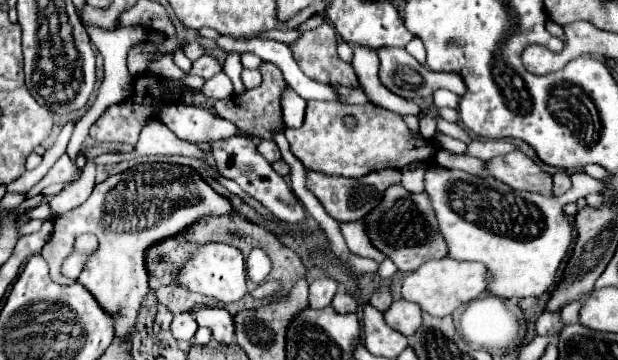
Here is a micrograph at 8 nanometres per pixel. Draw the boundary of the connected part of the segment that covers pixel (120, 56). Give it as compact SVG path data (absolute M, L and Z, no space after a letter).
M140 25L135 26L124 26L124 28L118 28L118 30L100 30L100 28L94 28L94 26L88 26L86 28L88 30L88 34L90 34L90 40L92 40L92 44L98 48L98 52L102 54L102 58L104 58L104 82L102 82L102 86L100 86L100 90L98 90L98 98L96 98L96 102L90 106L90 110L86 112L86 116L76 124L76 128L74 128L74 134L72 134L72 140L70 140L70 144L68 144L68 156L74 160L76 158L76 154L80 152L80 148L82 148L82 144L86 142L86 138L88 138L88 128L90 128L90 124L108 108L108 106L112 106L112 104L118 104L118 102L122 102L122 100L126 100L126 96L130 94L130 86L132 86L132 76L130 76L130 72L128 72L128 66L126 66L126 58L128 58L128 50L132 48L132 46L136 46L136 44L140 44L140 42L146 42L146 38L148 38L148 34L145 28Z

